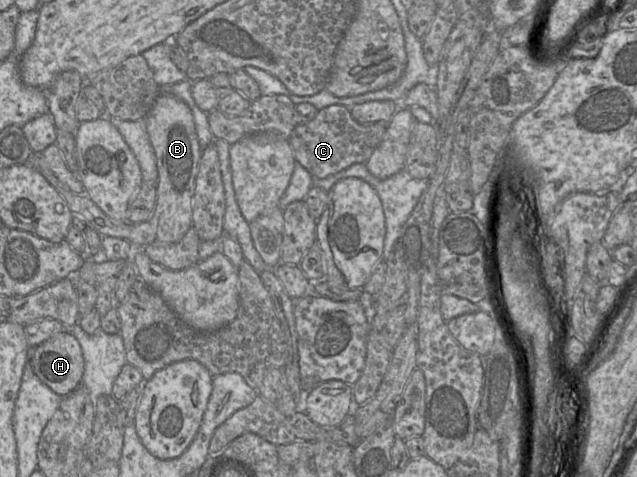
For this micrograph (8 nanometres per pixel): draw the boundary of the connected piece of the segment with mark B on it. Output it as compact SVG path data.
M167 93L159 94L145 120L149 139L155 152L159 176L155 212L146 222L112 221L86 193L76 194L62 183L52 172L41 153L32 153L26 162L38 170L57 190L67 202L72 213L83 217L101 236L122 238L129 241L134 247L142 248L152 243L177 243L193 226L193 197L202 156L192 111L180 99Z

